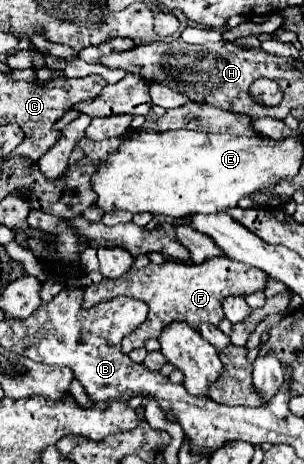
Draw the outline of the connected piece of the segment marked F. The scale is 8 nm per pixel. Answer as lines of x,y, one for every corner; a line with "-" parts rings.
218,256
212,260
206,260
204,264
190,264
180,260
166,260
164,264
148,264
142,270
128,270
122,278
116,280
102,280
96,286
90,286
84,290
84,308
90,308
92,304
116,298
116,296
130,296
136,300
142,300
148,306
148,318
142,326
138,326
132,334
128,334
122,340
122,350
128,354
132,348
140,348
146,344
148,338
160,338
160,332
176,320
186,320
190,328
196,328
204,322
210,322
218,326
224,320
222,310
222,298
228,296
240,296
246,298
254,292
264,292
268,284
268,274
246,266
238,260
230,260
226,256

